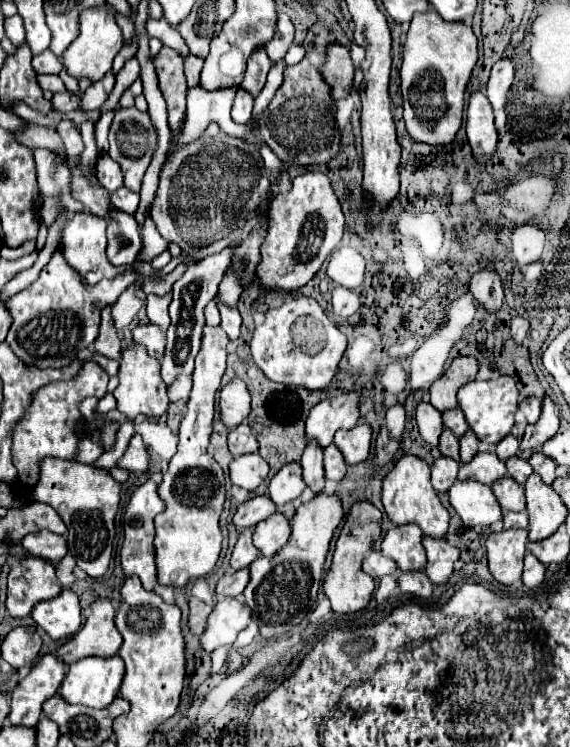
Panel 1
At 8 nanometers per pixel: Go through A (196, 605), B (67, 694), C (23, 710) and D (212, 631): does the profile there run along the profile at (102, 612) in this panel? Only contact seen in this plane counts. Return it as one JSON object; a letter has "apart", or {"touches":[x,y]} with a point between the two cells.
{"A":"apart","B":{"touches":[92,656]},"C":{"touches":[58,659]},"D":"apart"}

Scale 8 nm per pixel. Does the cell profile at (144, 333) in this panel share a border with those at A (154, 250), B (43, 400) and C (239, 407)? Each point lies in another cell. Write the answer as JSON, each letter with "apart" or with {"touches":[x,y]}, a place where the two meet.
{"A":"apart","B":"apart","C":"apart"}

